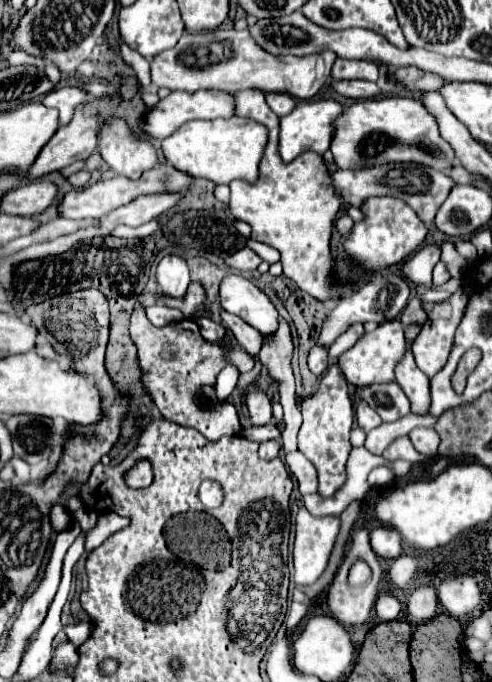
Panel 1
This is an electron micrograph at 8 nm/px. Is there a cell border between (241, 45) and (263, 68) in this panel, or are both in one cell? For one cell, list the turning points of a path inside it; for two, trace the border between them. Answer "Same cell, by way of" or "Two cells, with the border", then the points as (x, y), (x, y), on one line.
Same cell, by way of (254, 57)

